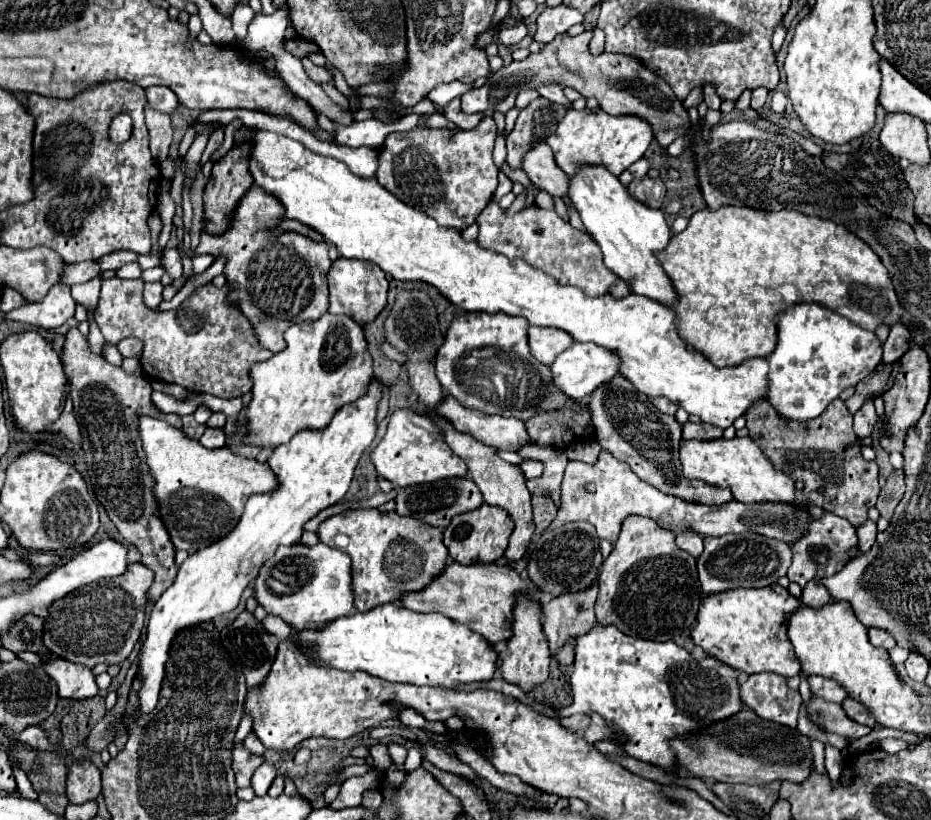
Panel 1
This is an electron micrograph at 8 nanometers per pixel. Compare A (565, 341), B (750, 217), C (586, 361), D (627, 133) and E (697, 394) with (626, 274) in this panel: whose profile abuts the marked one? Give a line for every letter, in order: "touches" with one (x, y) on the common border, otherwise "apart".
A: apart
B: touches (665, 272)
C: apart
D: touches (594, 164)
E: touches (652, 298)

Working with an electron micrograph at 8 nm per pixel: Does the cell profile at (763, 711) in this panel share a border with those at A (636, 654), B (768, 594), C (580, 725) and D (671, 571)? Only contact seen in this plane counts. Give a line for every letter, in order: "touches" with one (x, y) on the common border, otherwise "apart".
A: touches (740, 697)
B: touches (769, 672)
C: apart
D: apart

